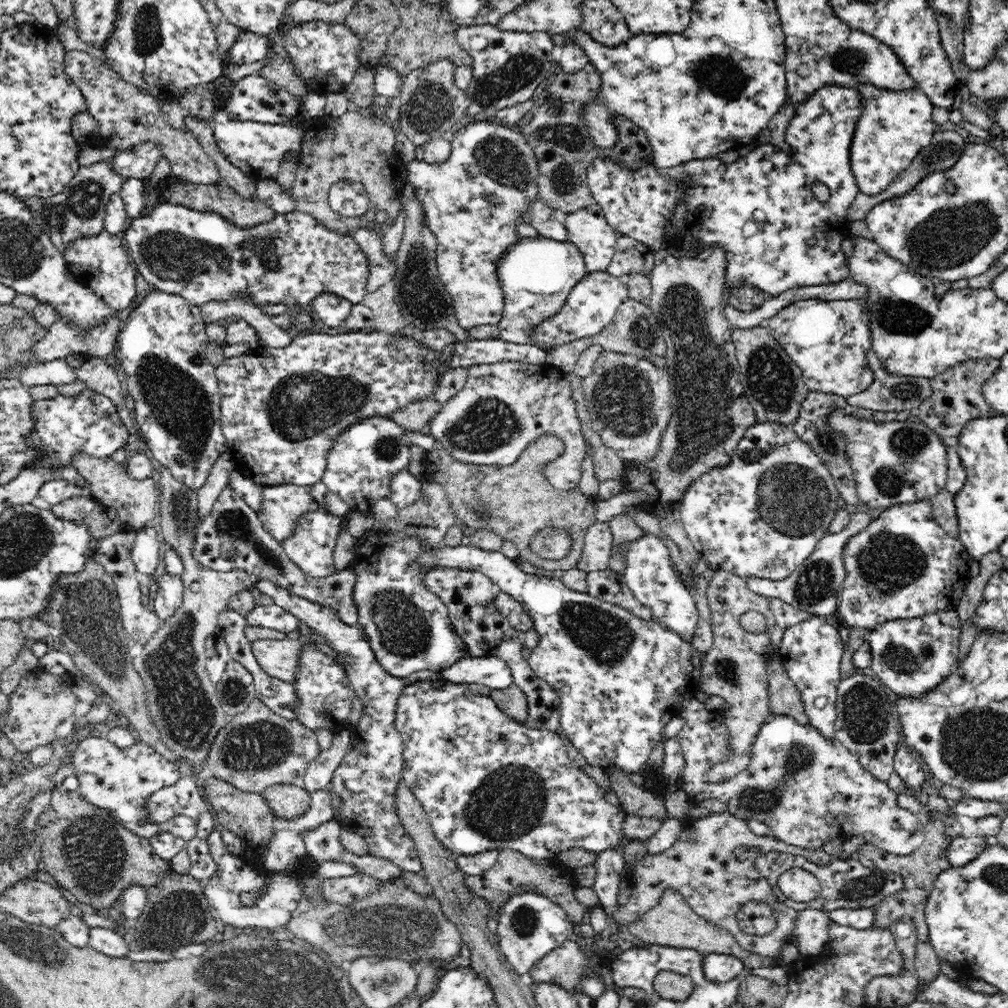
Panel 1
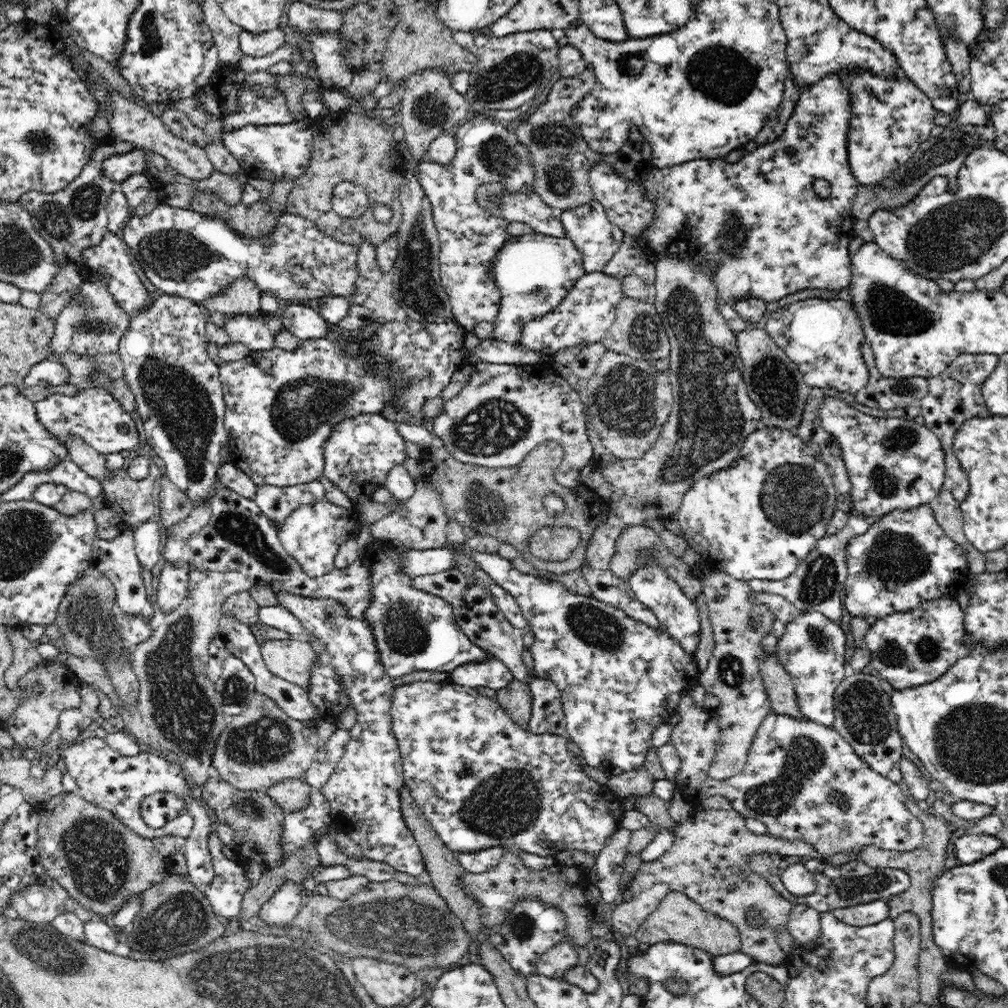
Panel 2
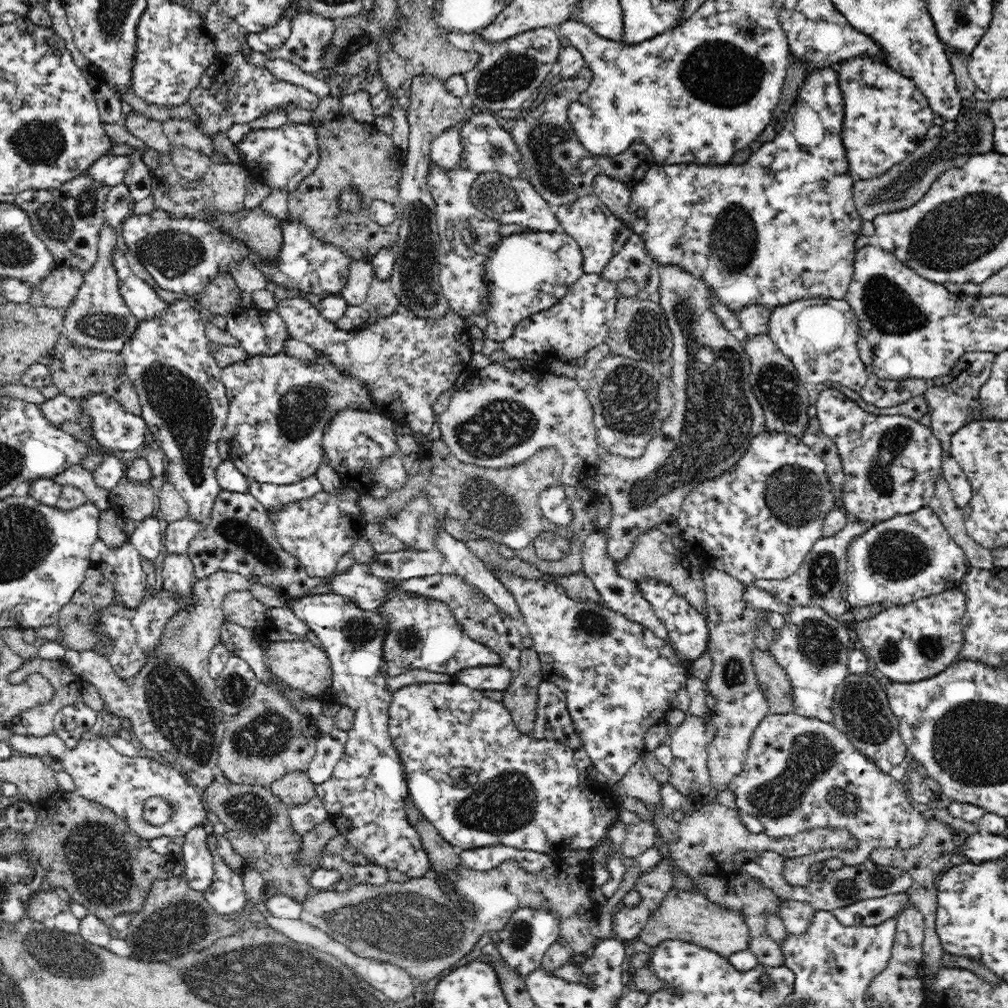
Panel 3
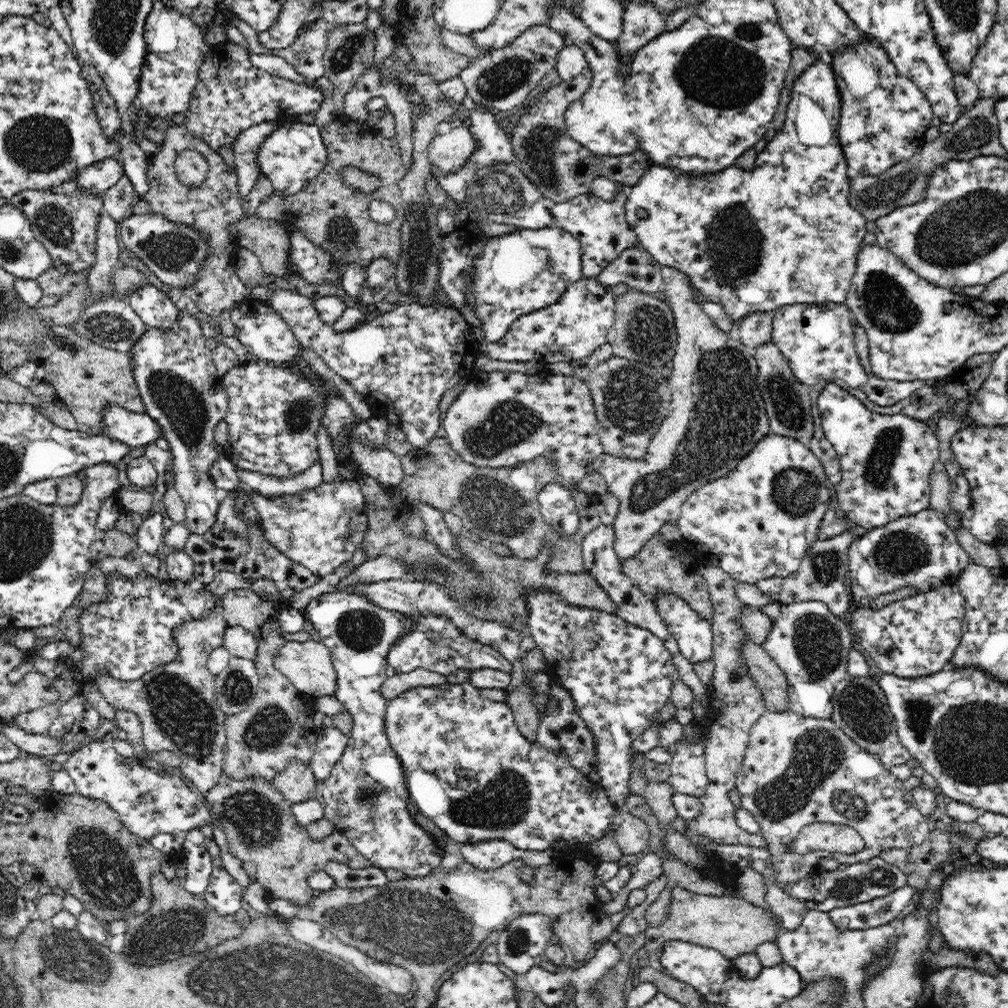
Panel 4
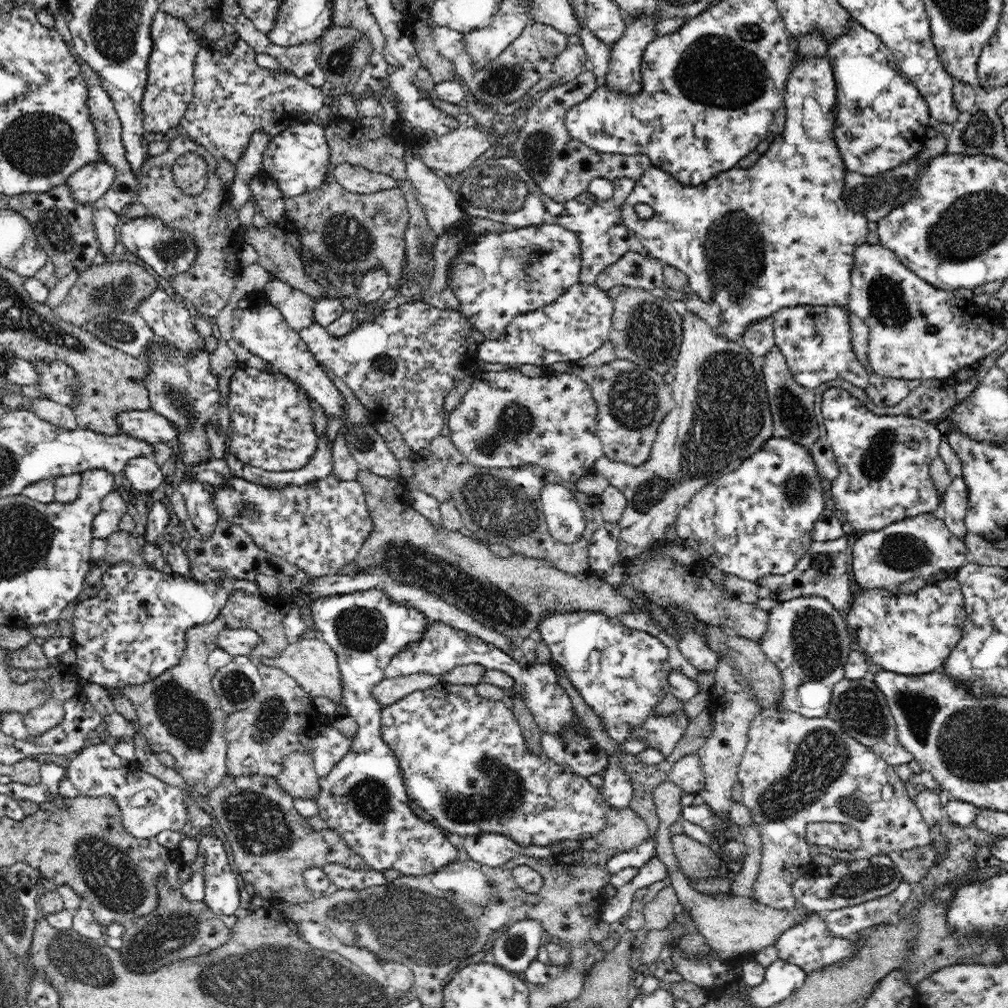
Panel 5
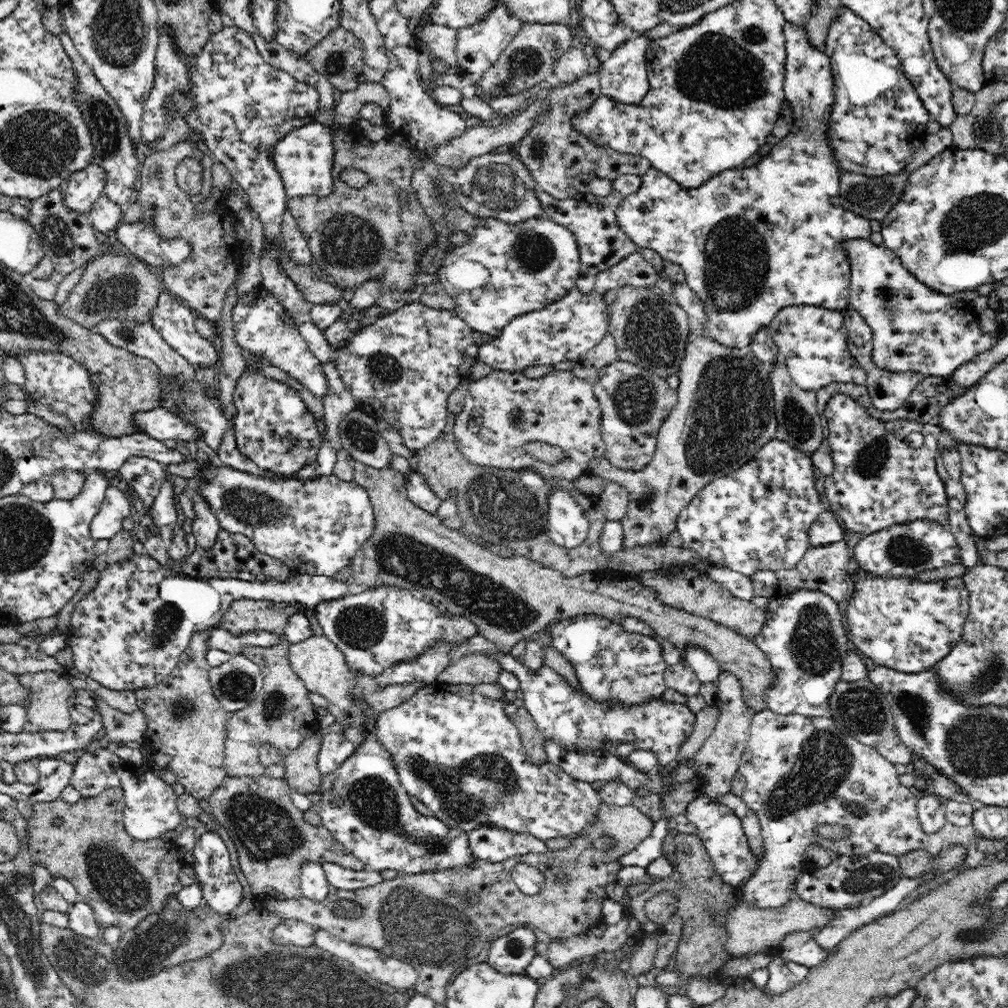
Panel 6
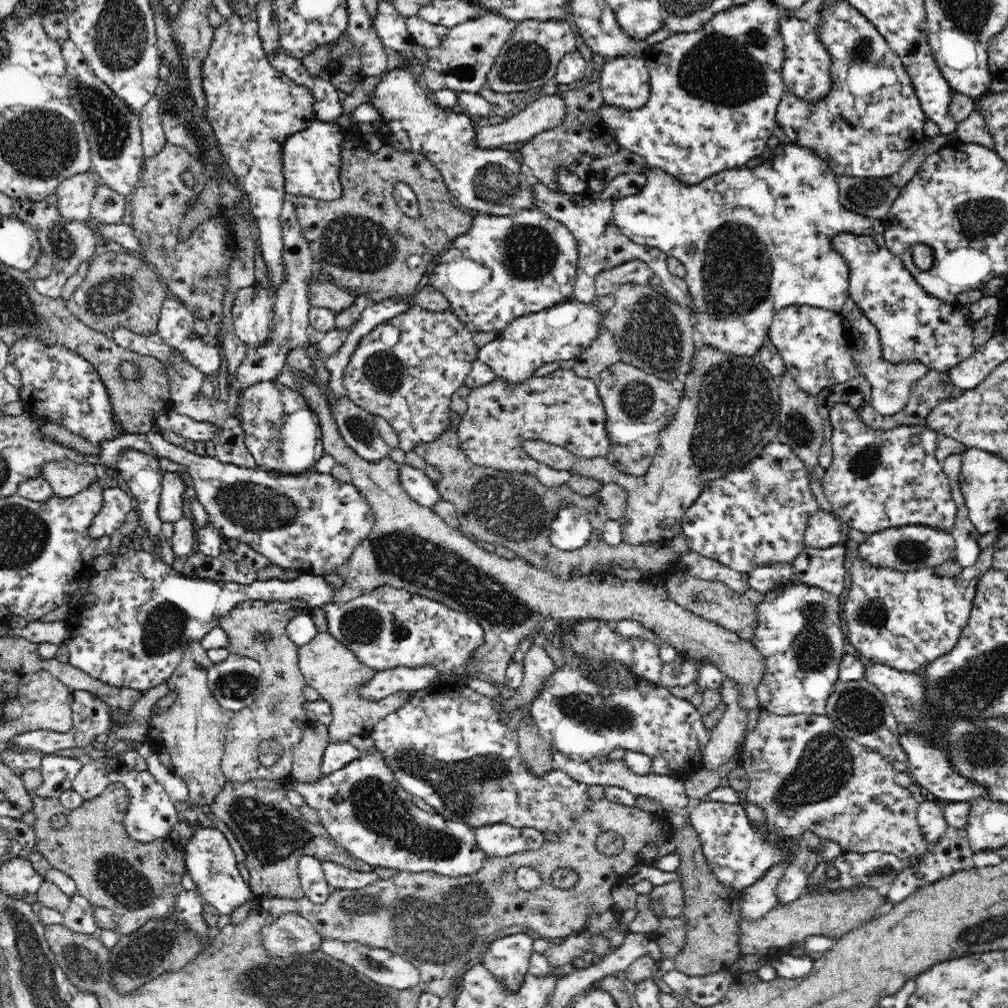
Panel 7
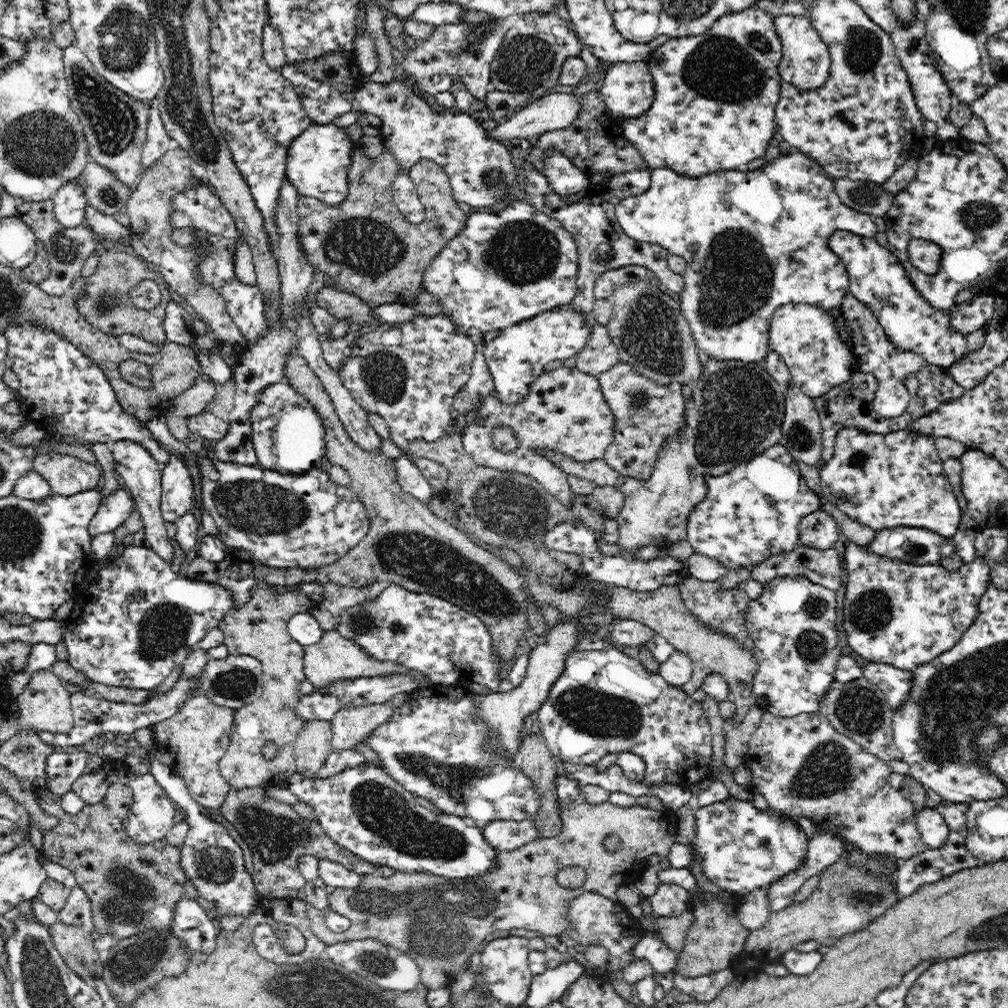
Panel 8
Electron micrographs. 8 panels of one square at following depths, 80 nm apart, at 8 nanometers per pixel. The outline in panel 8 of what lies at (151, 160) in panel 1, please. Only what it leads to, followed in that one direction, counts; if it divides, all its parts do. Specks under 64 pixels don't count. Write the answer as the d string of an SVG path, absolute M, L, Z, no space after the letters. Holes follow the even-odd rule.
M67 181L64 183L52 198L53 211L57 222L62 224L64 228L76 228L85 224L85 212L88 202L86 197L84 197L84 187L80 187L78 181Z

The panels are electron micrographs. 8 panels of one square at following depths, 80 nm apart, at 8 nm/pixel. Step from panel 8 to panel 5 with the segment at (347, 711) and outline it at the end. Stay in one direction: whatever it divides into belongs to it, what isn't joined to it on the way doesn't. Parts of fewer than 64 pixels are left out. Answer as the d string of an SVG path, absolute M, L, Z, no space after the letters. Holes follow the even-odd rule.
M316 637L290 641L289 645L276 658L273 658L272 663L290 675L312 699L320 696L330 698L339 704L338 714L346 714L346 707L342 705L341 672L336 653L329 644ZM414 673L411 675L402 675L396 678L384 678L378 684L370 688L374 699L377 700L383 708L392 706L400 699L414 691L421 691L435 684L443 683L442 676L434 676L426 673Z

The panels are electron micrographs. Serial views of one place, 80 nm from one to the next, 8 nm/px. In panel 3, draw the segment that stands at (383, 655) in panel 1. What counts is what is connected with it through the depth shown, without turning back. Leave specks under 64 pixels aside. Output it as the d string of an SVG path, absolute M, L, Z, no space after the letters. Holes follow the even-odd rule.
M394 589L387 594L385 603L377 608L377 613L383 616L386 625L383 653L390 677L414 669L453 676L459 670L478 665L504 665L497 652L472 640L462 630L448 605L440 601L412 595L404 589Z

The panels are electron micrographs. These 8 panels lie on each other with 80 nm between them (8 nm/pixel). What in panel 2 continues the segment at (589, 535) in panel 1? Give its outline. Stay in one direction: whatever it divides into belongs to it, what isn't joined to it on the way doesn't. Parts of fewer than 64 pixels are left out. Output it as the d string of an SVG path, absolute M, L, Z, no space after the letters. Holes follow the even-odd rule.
M658 255L655 273L656 280L653 285L656 287L656 298L653 305L663 321L671 344L668 374L674 386L674 408L663 424L656 442L642 458L616 459L601 470L596 469L594 464L586 464L580 470L579 483L593 492L596 492L604 482L613 486L613 494L608 501L613 504L613 509L609 511L607 520L593 530L587 542L586 559L583 564L587 564L589 568L602 570L609 568L609 562L615 555L617 536L624 527L644 525L647 518L660 520L663 516L677 514L686 492L694 482L716 473L717 470L732 466L739 457L740 449L748 435L765 426L761 421L761 410L749 397L742 378L741 370L744 364L740 359L736 337L719 311L721 302L713 276L714 264L707 260L695 262Z

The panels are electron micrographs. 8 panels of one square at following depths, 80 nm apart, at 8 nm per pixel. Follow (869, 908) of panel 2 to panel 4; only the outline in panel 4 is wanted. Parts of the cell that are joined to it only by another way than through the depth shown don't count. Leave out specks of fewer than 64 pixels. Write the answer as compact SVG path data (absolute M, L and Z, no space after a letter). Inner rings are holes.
M908 884L886 896L860 902L860 904L852 904L852 906L844 906L844 908L833 908L827 913L840 930L874 928L897 919L900 912L909 906L915 891Z

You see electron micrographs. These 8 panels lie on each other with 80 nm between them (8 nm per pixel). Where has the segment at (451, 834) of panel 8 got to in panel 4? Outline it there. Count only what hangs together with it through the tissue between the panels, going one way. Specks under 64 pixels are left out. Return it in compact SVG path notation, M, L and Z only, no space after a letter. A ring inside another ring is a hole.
M345 590L312 598L310 604L300 611L306 619L311 620L320 633L321 643L330 651L337 674L335 698L354 719L354 728L340 761L334 766L329 778L317 782L316 799L324 809L324 817L334 824L336 831L341 833L358 853L366 857L372 866L383 871L394 868L403 872L406 877L426 876L438 869L445 850L438 847L434 837L418 826L409 813L410 798L406 788L405 771L385 732L385 715L389 700L383 698L380 693L380 686L388 677L387 654L390 647L413 627L413 620L410 615L374 606L363 594L348 593Z

